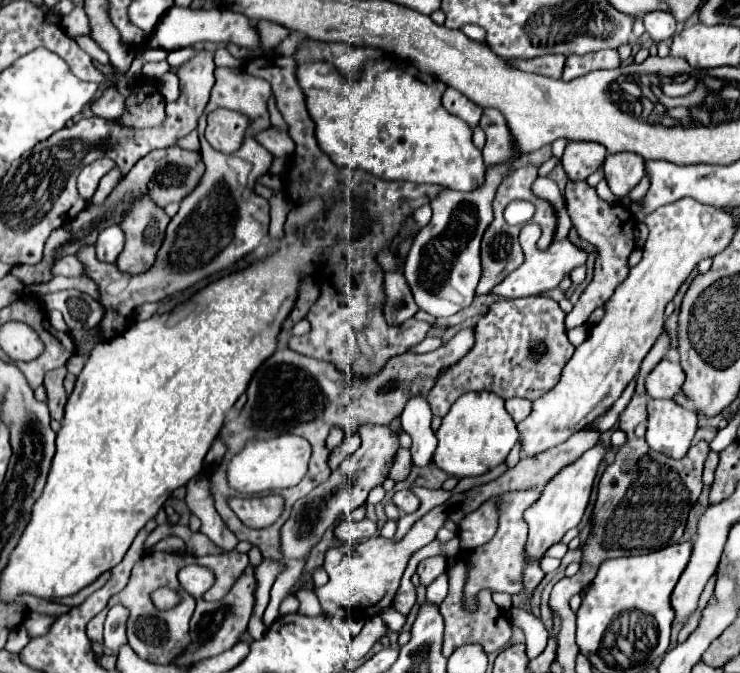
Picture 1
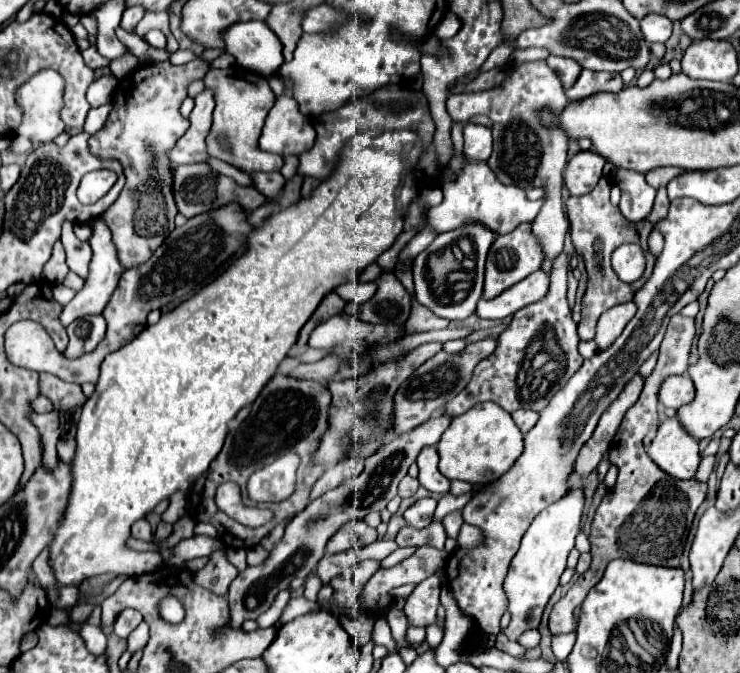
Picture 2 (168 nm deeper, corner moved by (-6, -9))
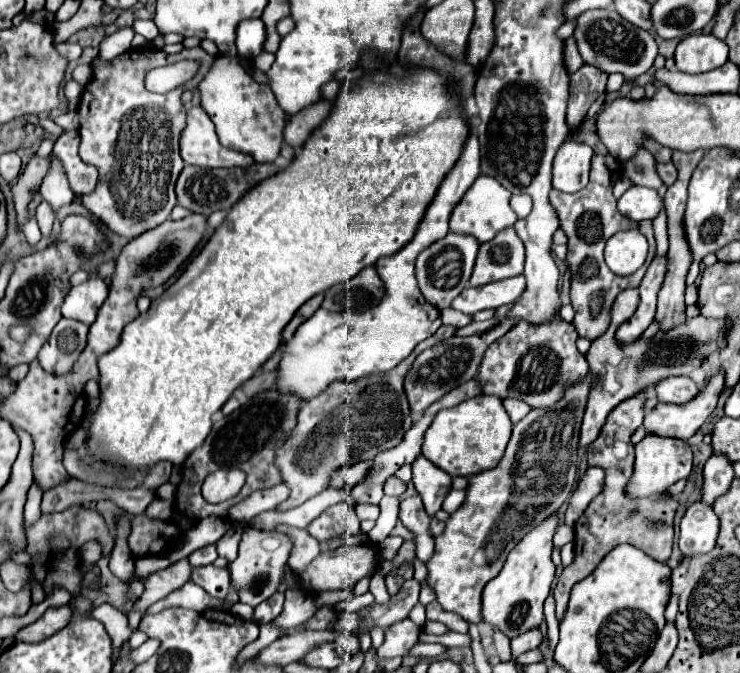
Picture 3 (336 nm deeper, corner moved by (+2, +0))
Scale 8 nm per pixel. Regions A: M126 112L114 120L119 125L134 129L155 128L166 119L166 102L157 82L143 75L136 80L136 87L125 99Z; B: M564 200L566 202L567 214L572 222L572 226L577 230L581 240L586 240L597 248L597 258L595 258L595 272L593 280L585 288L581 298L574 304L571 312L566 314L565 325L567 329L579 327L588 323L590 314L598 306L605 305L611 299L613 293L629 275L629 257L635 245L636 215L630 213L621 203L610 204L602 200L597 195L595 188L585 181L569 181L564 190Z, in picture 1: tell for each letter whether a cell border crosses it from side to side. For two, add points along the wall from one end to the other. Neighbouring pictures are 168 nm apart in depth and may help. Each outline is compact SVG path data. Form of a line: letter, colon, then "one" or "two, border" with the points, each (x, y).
A: one
B: one

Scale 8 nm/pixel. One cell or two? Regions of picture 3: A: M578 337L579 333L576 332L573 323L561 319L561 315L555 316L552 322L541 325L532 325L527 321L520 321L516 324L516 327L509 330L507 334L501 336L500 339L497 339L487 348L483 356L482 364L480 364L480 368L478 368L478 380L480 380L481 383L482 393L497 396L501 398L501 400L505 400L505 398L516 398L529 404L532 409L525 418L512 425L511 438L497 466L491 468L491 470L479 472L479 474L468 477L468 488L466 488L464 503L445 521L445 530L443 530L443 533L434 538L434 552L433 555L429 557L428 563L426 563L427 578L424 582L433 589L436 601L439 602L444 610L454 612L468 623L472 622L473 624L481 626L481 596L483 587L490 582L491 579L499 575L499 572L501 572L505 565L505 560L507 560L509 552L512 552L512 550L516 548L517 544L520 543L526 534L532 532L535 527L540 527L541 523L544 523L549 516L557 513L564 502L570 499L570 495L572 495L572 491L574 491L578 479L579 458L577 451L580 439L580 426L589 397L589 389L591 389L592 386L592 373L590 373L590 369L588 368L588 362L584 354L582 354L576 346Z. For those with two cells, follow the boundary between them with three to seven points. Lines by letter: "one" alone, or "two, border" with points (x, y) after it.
A: two, border (590, 373), (582, 382), (571, 386), (563, 397), (550, 407), (532, 409)

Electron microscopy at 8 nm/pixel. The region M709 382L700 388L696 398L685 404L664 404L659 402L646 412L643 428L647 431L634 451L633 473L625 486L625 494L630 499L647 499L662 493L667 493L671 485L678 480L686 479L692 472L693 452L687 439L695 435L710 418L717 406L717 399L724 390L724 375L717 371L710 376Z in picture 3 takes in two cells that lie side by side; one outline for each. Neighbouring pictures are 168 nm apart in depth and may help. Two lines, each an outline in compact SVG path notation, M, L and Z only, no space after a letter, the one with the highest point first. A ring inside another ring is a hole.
M717 371L711 375L708 381L703 388L700 388L696 398L690 400L689 403L664 404L663 402L659 402L653 409L647 411L643 420L643 428L647 431L646 434L677 438L684 441L695 435L700 430L700 427L710 418L710 415L717 406L717 399L724 390L724 375L722 375L721 371Z
M646 435L634 451L633 473L625 486L625 494L630 499L647 499L662 493L667 493L671 485L678 480L686 479L692 472L693 452L687 441L671 437Z

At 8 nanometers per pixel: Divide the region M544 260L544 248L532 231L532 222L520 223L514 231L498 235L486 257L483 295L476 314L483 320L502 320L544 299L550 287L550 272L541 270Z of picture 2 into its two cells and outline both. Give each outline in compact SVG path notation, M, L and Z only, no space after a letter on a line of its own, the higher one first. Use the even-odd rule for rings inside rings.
M532 222L520 223L514 231L510 231L506 235L498 235L493 240L486 257L482 299L493 300L495 297L501 296L501 293L512 285L524 280L531 273L541 270L544 260L544 248L532 231Z
M537 270L512 285L493 300L480 299L476 314L483 320L502 320L512 316L517 310L525 308L547 295L550 287L550 272Z

